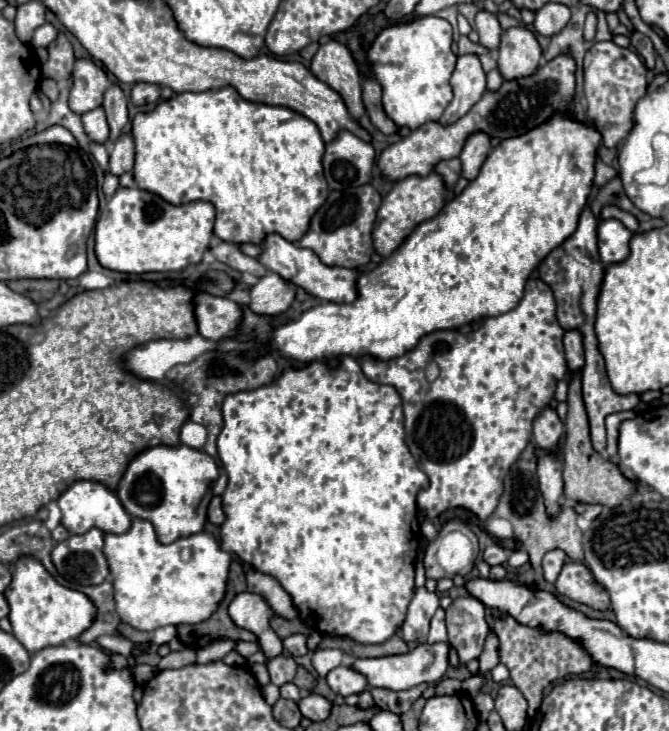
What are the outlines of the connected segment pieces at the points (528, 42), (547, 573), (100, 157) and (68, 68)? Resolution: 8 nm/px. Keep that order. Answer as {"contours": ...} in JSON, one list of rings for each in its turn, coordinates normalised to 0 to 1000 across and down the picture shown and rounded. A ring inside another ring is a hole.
{"contours":[[[[774,36],[774,38],[759,38],[753,44],[744,66],[744,96],[753,109],[774,109],[777,104],[795,104],[795,98],[801,98],[801,93],[807,90],[807,79],[810,79],[810,68],[795,41]]],[[[822,752],[813,766],[810,766],[810,780],[813,780],[813,791],[819,796],[831,796],[831,788],[837,785],[837,777],[846,766],[846,758],[840,752]]],[[[135,194],[135,205],[138,205],[138,213],[141,219],[149,224],[149,230],[158,235],[161,233],[161,205],[155,197],[138,197]]],[[[93,41],[87,44],[87,52],[72,63],[72,74],[75,74],[75,79],[63,90],[66,104],[78,107],[84,112],[99,109],[108,101],[114,77],[111,77],[105,55],[99,52],[99,47]]]]}

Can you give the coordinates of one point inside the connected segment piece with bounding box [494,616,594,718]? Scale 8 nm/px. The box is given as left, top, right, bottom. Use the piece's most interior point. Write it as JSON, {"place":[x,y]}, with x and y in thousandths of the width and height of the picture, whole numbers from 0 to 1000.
{"place":[798,904]}

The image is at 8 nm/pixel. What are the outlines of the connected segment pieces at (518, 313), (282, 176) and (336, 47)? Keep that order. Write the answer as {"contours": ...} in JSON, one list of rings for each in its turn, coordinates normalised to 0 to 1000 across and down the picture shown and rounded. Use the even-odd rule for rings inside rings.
{"contours":[[[[789,383],[783,408],[768,424],[726,435],[712,453],[700,457],[682,451],[643,454],[628,462],[616,484],[607,482],[583,495],[556,487],[538,490],[538,503],[550,520],[583,525],[601,542],[607,607],[643,659],[643,665],[625,676],[625,692],[641,710],[655,707],[670,695],[697,695],[720,714],[735,706],[747,673],[753,673],[753,654],[795,599],[795,575],[825,553],[831,525],[846,514],[849,501],[840,465],[843,451],[831,438],[831,410],[825,397],[810,383]],[[640,495],[649,495],[658,503],[658,514],[649,523],[637,520]]],[[[329,120],[329,123],[305,123],[305,126],[272,126],[257,131],[254,137],[242,137],[233,142],[230,150],[224,153],[206,153],[197,164],[197,189],[203,197],[203,222],[200,222],[200,249],[209,260],[227,263],[233,268],[239,268],[242,274],[254,276],[254,279],[281,279],[290,274],[305,274],[305,276],[317,276],[323,285],[323,306],[320,306],[320,320],[335,328],[335,331],[347,331],[347,334],[395,334],[395,323],[404,320],[419,320],[422,326],[428,326],[430,331],[445,331],[448,323],[454,323],[454,317],[460,317],[460,306],[463,298],[469,295],[469,290],[478,285],[478,279],[484,279],[484,274],[490,271],[490,252],[484,246],[484,235],[481,235],[481,211],[484,211],[484,194],[478,189],[475,172],[448,159],[445,153],[433,150],[433,148],[422,148],[422,145],[401,145],[401,142],[383,142],[383,140],[371,140],[365,137],[350,120]]],[[[508,57],[481,60],[463,85],[463,98],[475,109],[484,109],[484,115],[490,115],[511,131],[529,164],[535,164],[544,156],[538,101],[514,60]]]]}

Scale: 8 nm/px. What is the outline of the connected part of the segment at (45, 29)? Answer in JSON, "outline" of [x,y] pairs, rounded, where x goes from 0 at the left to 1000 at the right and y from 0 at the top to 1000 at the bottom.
{"outline":[[[66,33],[60,36],[51,49],[48,49],[48,63],[51,66],[66,66],[66,57],[78,57],[84,52],[84,38],[75,36],[75,33]]]}

